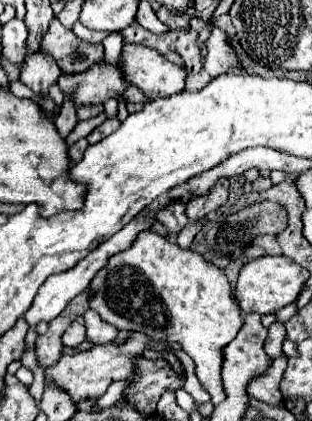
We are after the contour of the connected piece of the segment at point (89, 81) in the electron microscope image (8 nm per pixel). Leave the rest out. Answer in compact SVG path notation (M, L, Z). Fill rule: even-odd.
M102 61L84 73L62 75L58 87L76 107L104 105L110 97L118 97L126 89L126 81L122 79L118 65L106 65Z

